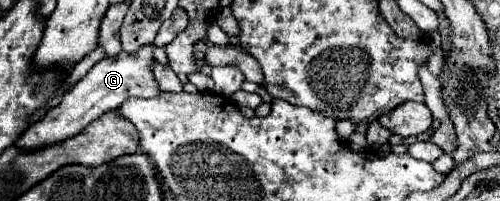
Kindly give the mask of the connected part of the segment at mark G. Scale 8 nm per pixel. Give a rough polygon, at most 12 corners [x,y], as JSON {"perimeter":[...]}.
{"perimeter":[[152,50],[100,60],[40,122],[22,150],[56,144],[126,98],[162,94]]}

